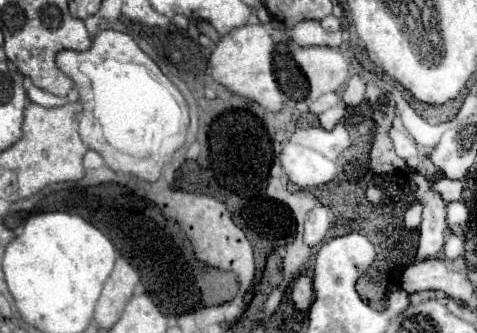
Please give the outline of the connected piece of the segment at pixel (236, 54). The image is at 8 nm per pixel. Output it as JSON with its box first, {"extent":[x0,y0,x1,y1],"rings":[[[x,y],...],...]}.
{"extent":[210,24,282,112],"rings":[[[264,24],[256,26],[238,26],[236,30],[228,32],[222,36],[210,56],[210,66],[212,66],[212,78],[226,86],[230,92],[236,92],[244,98],[250,98],[258,102],[262,108],[270,112],[278,112],[282,108],[282,92],[274,80],[272,74],[272,50],[274,50],[274,40],[270,36],[270,30]]]}

